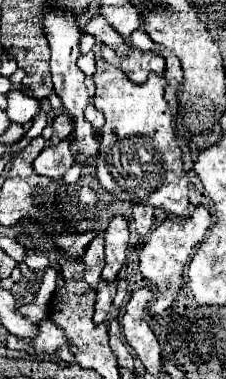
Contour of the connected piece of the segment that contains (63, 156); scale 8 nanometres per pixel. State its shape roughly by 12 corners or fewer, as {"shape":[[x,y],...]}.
{"shape":[[70,142],[46,146],[34,170],[60,178],[74,162]]}

